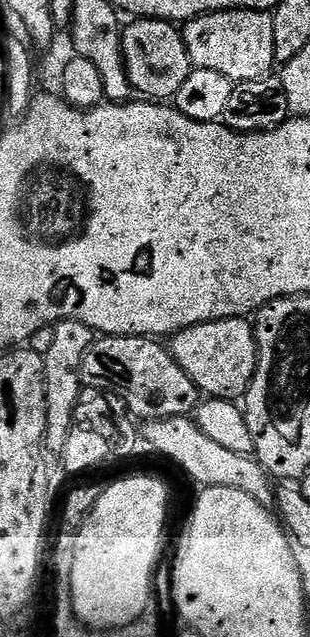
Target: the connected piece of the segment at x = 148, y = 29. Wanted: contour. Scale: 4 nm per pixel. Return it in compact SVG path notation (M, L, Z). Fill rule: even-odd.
M136 17L131 23L122 27L123 35L123 63L127 69L127 75L131 81L132 91L139 90L147 100L171 100L174 99L177 88L189 80L192 72L191 57L185 48L183 31L176 23L166 22L163 18L140 18Z

